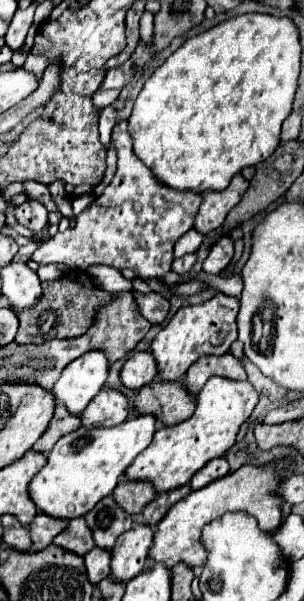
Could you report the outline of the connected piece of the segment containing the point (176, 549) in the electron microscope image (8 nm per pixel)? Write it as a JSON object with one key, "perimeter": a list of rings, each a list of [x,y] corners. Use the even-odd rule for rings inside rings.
{"perimeter":[[[278,462],[278,472],[258,470],[256,466],[242,466],[242,470],[236,470],[196,492],[190,492],[186,498],[176,502],[158,522],[154,530],[154,544],[148,554],[152,562],[148,562],[146,568],[150,570],[156,562],[162,562],[166,568],[172,568],[178,562],[184,562],[190,568],[202,566],[206,562],[206,550],[200,544],[200,532],[204,524],[212,522],[218,516],[224,516],[226,512],[246,512],[258,520],[258,526],[262,530],[274,532],[282,520],[282,500],[278,500],[278,494],[274,494],[274,486],[278,486],[278,478],[282,478],[284,472],[286,462]]]}

